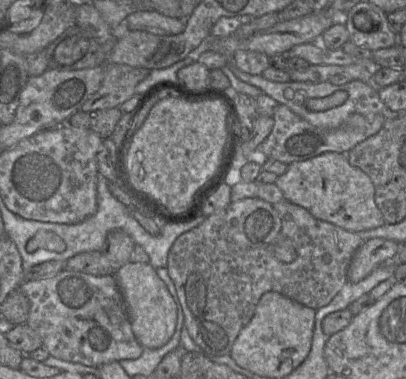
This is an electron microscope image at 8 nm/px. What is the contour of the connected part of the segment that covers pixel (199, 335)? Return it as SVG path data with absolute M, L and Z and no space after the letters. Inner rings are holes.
M258 197L244 198L239 201L231 201L231 203L221 211L214 213L208 217L197 227L181 234L172 244L168 252L167 269L172 279L179 301L181 303L185 327L193 341L201 347L203 353L208 357L219 357L229 355L235 339L242 328L251 320L254 315L256 306L261 296L268 291L275 291L287 296L307 307L317 310L329 304L336 294L342 289L348 281L347 273L350 261L356 250L362 245L363 240L358 233L352 232L338 227L330 222L323 221L312 216L305 208L294 204L286 199L282 199L277 203L270 203ZM279 236L285 236L293 242L297 256L291 262L285 262L278 259L274 252L275 240Z

